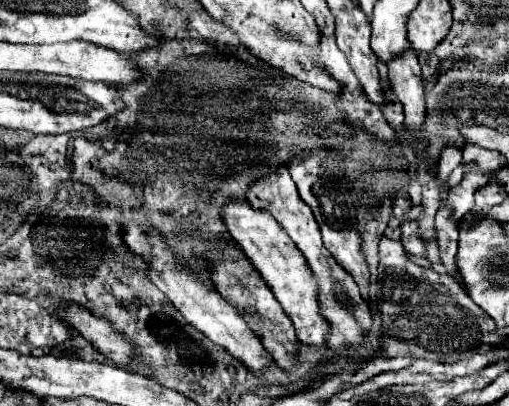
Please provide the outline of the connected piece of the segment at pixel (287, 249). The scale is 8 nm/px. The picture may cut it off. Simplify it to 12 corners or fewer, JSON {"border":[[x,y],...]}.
{"border":[[237,199],[223,207],[231,237],[293,321],[323,347],[317,281],[281,225]]}

